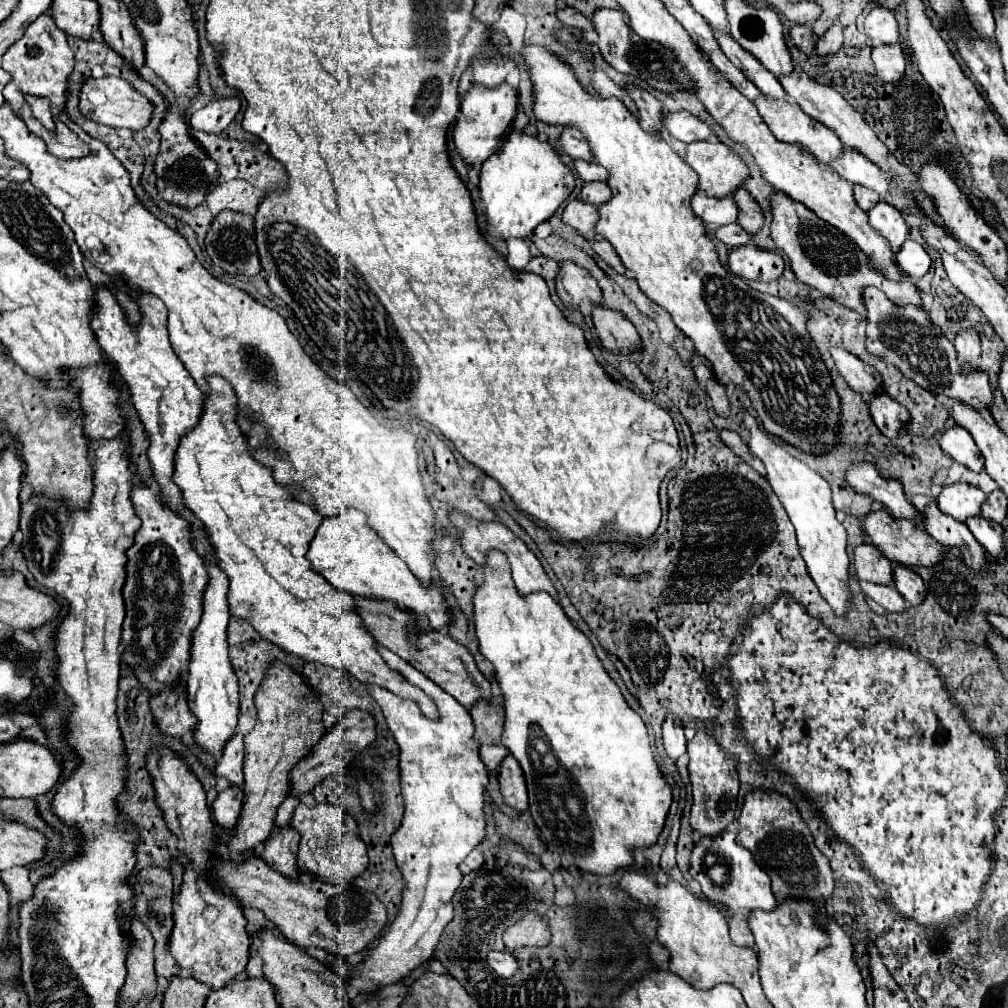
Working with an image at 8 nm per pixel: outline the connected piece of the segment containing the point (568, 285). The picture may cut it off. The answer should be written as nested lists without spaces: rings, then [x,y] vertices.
[[[573,262],[559,264],[557,294],[567,310],[579,310],[579,304],[587,300],[593,306],[603,306],[603,294],[589,272]]]

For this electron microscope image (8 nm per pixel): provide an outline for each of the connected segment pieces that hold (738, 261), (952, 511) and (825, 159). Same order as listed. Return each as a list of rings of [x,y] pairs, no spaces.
[[[745,244],[729,252],[727,266],[731,268],[733,274],[741,278],[771,282],[779,278],[783,272],[783,258],[777,252],[767,252],[753,244]]]
[[[951,484],[943,486],[943,492],[937,498],[937,506],[943,514],[955,518],[957,522],[965,522],[967,518],[981,516],[981,506],[987,496],[969,484]]]
[[[759,96],[759,100],[755,100],[755,106],[757,106],[763,122],[769,126],[769,130],[773,132],[773,136],[777,140],[783,140],[783,142],[789,142],[789,144],[801,144],[809,154],[813,154],[817,158],[819,164],[831,164],[831,160],[837,160],[841,156],[843,144],[841,144],[839,136],[835,136],[835,132],[831,132],[827,126],[819,124],[811,116],[807,116],[799,108],[799,104],[787,102],[787,100],[771,100],[767,96]]]

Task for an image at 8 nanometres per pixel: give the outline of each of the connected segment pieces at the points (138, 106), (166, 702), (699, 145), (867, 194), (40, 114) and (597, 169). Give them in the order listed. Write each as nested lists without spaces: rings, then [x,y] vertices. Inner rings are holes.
[[[103,76],[103,78],[89,78],[83,82],[83,88],[79,92],[79,110],[83,112],[83,116],[87,116],[89,120],[95,120],[97,124],[139,130],[139,128],[147,126],[151,112],[153,112],[153,106],[145,96],[141,96],[123,78]],[[93,92],[95,92],[95,96],[91,96]]]
[[[185,688],[165,690],[163,694],[151,698],[151,714],[155,718],[155,726],[161,734],[181,738],[183,734],[191,732],[195,726],[195,716],[187,706]]]
[[[717,140],[691,142],[685,160],[693,170],[697,170],[699,192],[715,198],[729,196],[749,172],[739,160],[739,154]]]
[[[855,186],[853,188],[853,194],[855,194],[855,202],[859,204],[861,210],[869,212],[877,202],[879,202],[879,196],[867,188],[861,188],[861,186]]]
[[[25,96],[25,98],[27,98],[27,104],[29,104],[33,116],[35,116],[49,132],[53,132],[53,130],[55,130],[55,116],[53,116],[53,112],[51,112],[49,100],[39,98],[39,96]]]
[[[573,160],[573,168],[579,174],[579,180],[583,182],[593,182],[593,180],[607,180],[607,170],[603,170],[599,164],[595,162],[587,162],[587,160]]]

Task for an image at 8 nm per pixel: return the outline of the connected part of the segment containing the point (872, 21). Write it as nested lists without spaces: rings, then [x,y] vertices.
[[[875,6],[865,18],[865,34],[875,44],[897,44],[899,28],[893,12],[883,6]]]

